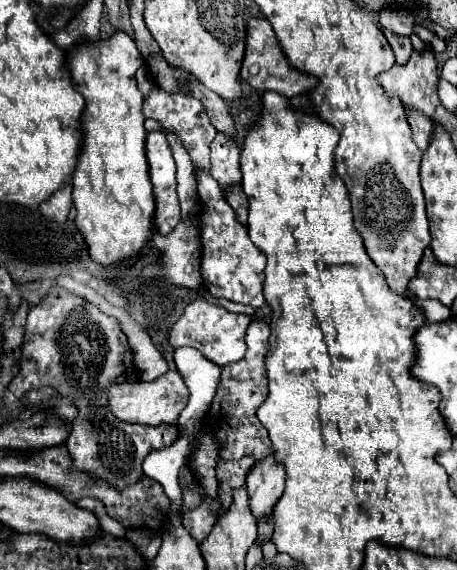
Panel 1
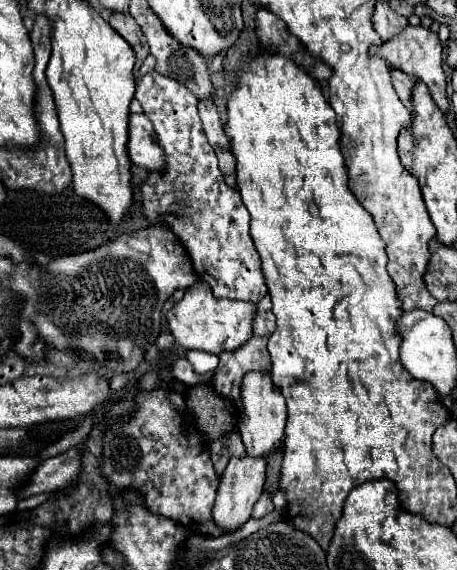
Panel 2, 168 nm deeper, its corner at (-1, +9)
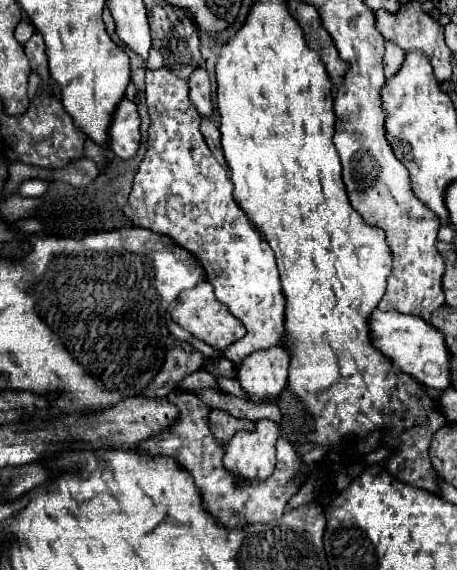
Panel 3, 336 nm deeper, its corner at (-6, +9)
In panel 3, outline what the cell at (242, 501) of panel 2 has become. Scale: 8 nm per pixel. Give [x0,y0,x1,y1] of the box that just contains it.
[224,420,280,480]

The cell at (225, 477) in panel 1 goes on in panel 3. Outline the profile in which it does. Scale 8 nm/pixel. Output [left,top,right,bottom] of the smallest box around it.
[208,410,254,442]

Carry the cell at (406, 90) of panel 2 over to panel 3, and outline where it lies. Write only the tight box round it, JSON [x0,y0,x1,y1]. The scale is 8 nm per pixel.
[384,42,404,78]

